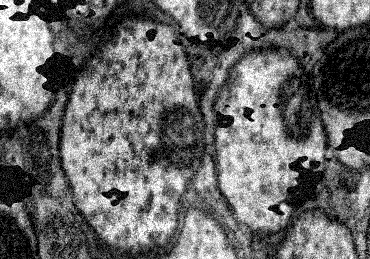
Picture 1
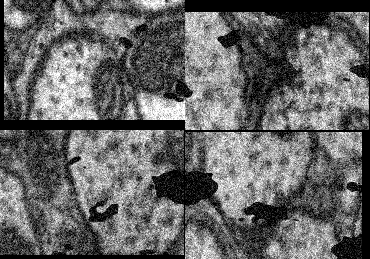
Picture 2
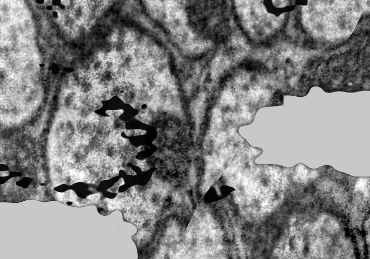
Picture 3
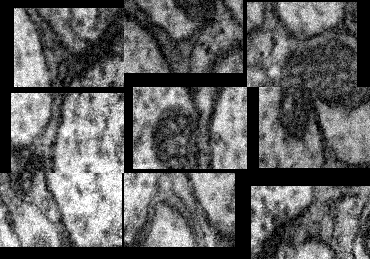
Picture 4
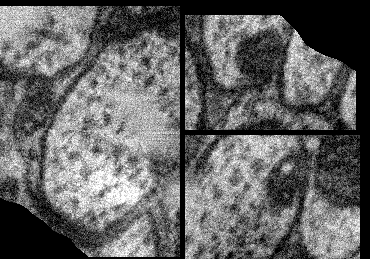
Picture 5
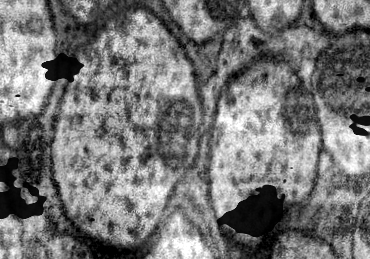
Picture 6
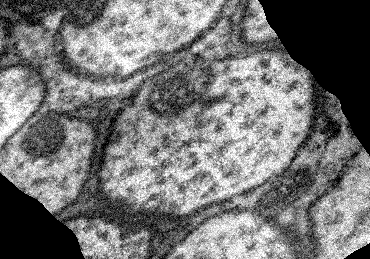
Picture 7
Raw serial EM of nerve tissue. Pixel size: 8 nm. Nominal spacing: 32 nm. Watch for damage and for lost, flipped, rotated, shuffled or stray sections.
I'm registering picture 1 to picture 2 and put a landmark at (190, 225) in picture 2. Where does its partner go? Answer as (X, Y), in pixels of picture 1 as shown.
(192, 214)

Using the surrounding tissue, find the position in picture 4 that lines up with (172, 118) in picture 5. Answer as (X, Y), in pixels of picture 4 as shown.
(159, 114)

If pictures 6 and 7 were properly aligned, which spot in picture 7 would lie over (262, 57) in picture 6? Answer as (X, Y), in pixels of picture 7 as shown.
(66, 69)

